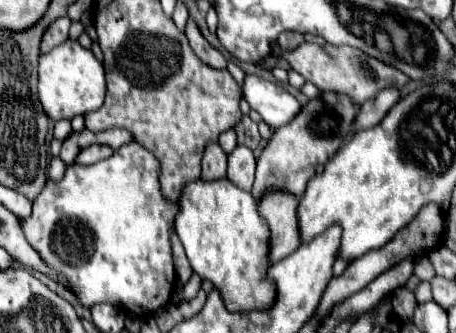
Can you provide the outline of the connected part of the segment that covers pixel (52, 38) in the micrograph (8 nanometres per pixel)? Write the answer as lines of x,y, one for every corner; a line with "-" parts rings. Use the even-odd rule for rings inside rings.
64,16
64,18
58,18
56,22
52,22
48,26
48,30
44,32
42,36
42,44
40,44
40,54
46,54
50,52
54,46
62,44
68,40
68,28
70,28
70,20

